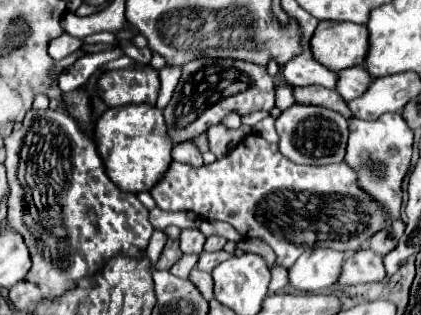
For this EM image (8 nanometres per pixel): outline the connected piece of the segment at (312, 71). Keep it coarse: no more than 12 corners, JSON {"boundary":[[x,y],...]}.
{"boundary":[[300,53],[284,67],[290,85],[336,89],[338,73]]}

